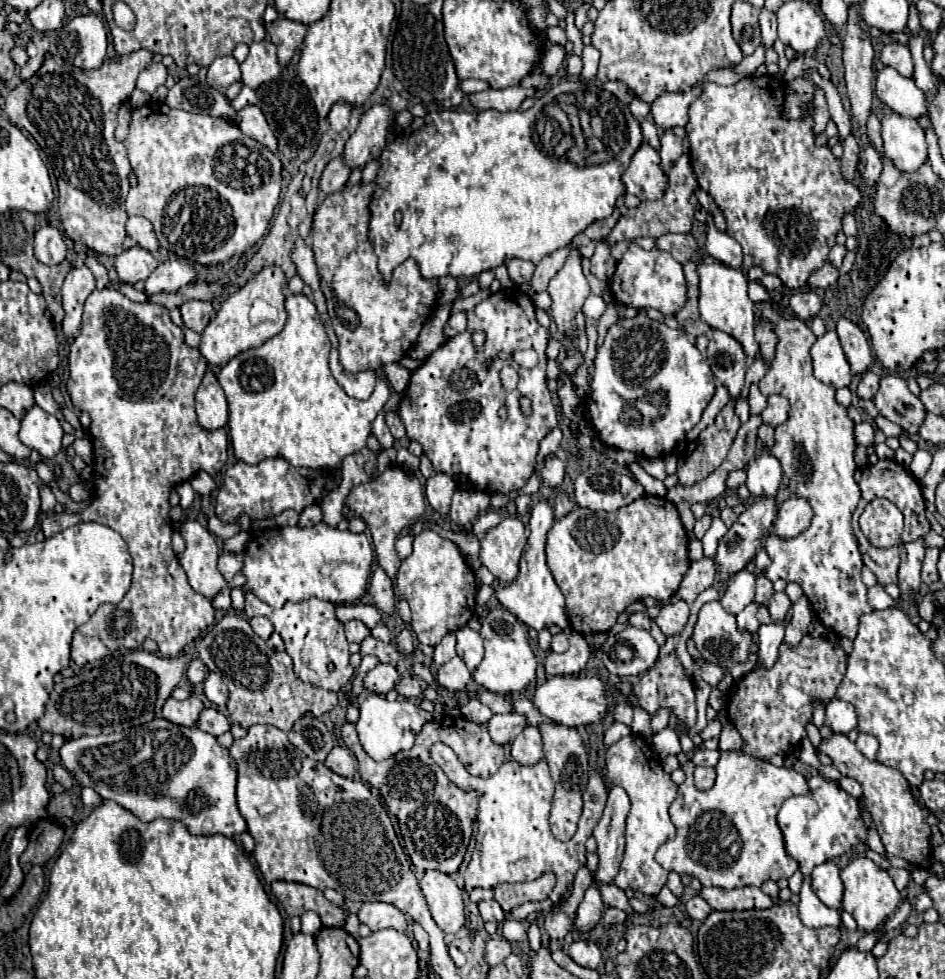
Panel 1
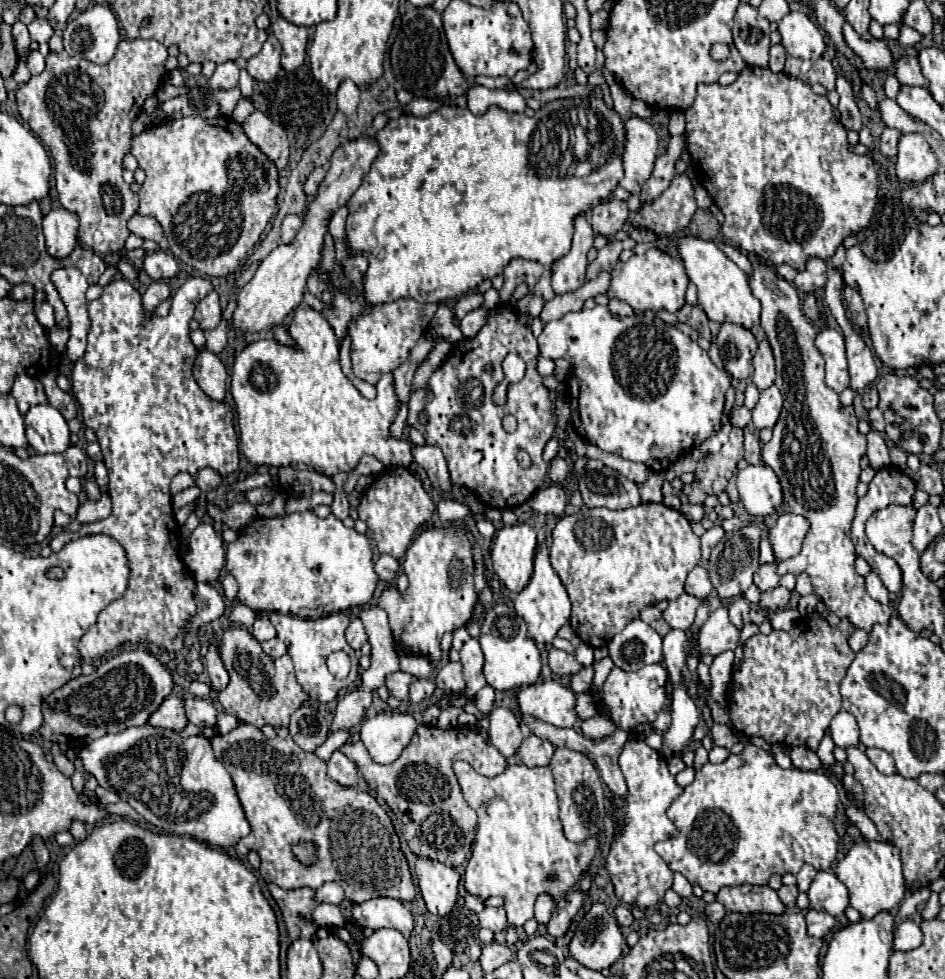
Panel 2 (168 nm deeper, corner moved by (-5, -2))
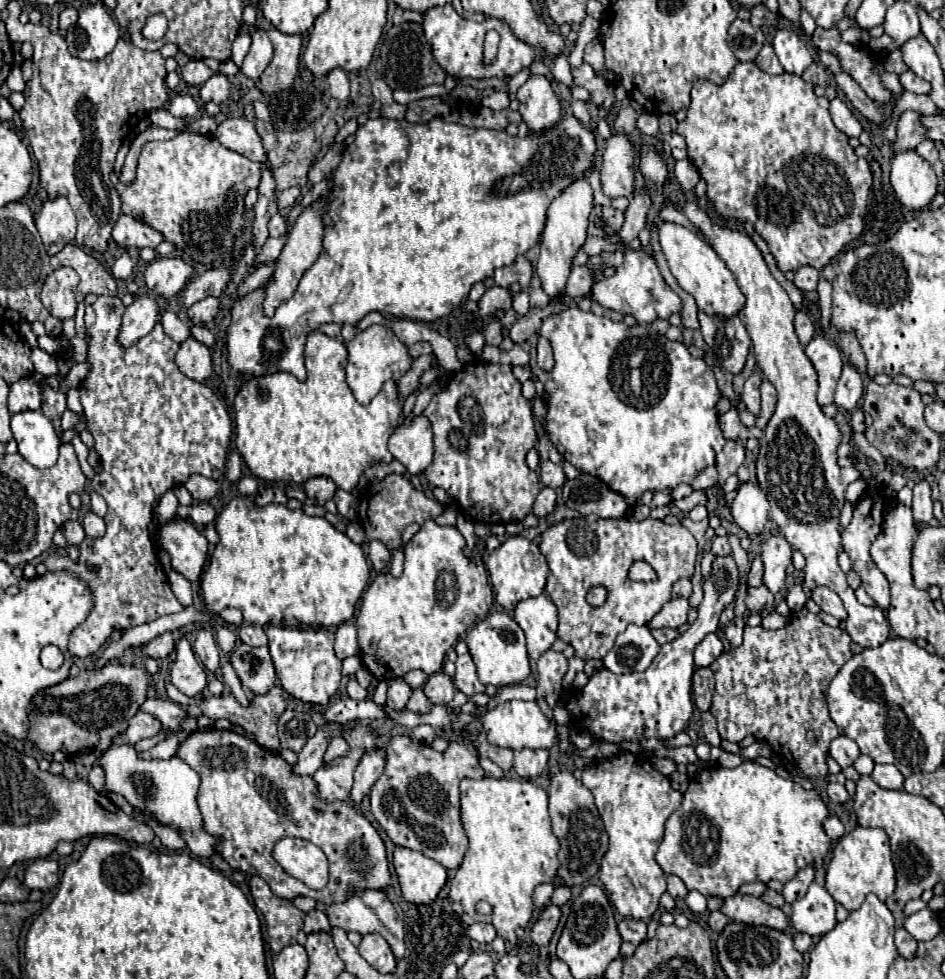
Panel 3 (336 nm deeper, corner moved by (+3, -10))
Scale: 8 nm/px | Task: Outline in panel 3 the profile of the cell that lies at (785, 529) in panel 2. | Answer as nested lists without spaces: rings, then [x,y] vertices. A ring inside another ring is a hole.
[[[771,536],[763,544],[761,558],[763,558],[763,564],[765,564],[763,584],[769,590],[781,590],[785,586],[787,564],[791,564],[791,546],[789,546],[789,542],[783,536]]]

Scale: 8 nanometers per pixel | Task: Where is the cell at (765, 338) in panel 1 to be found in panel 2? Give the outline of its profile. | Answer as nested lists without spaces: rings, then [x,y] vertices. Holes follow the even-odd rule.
[[[767,340],[759,342],[759,348],[753,356],[753,376],[751,378],[759,390],[769,388],[775,380],[775,358],[773,358],[773,352]]]

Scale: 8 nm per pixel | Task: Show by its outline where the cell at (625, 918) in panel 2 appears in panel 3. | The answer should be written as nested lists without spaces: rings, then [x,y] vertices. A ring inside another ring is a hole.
[[[625,918],[619,922],[619,934],[621,934],[623,942],[631,942],[631,944],[639,946],[647,938],[647,924],[643,920]]]

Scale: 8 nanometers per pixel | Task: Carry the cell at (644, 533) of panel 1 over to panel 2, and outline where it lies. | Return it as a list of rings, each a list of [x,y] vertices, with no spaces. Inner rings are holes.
[[[641,502],[639,506],[615,512],[607,508],[583,506],[577,514],[559,518],[557,526],[553,528],[553,542],[549,550],[551,566],[559,574],[573,604],[571,628],[589,646],[607,644],[631,620],[637,618],[641,608],[653,606],[659,600],[675,600],[681,596],[687,574],[701,560],[699,538],[693,534],[689,520],[679,510],[669,508],[663,502]]]

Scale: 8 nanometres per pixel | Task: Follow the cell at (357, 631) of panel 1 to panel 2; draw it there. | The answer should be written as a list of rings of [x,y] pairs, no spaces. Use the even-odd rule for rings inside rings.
[[[355,618],[355,620],[349,624],[345,636],[347,636],[347,642],[349,642],[349,646],[351,646],[353,650],[359,650],[359,648],[367,642],[367,634],[365,634],[365,628],[363,628],[363,624],[361,624],[359,618]]]

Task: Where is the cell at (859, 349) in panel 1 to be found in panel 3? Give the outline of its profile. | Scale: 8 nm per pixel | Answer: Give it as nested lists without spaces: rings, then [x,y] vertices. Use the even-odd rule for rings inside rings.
[[[845,364],[843,374],[837,382],[833,404],[843,412],[853,412],[857,408],[861,396],[863,396],[863,380],[861,380],[859,372],[855,370],[855,366]]]

